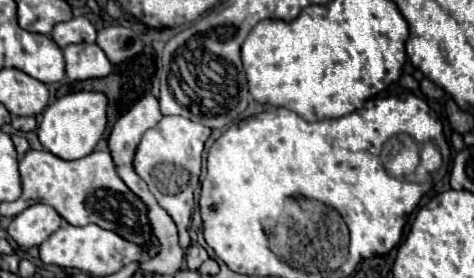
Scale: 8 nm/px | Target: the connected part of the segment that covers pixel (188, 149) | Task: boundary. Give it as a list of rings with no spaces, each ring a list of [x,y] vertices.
[[[163,116],[157,124],[159,128],[151,128],[143,134],[143,140],[139,142],[133,158],[135,172],[147,182],[149,190],[157,198],[157,202],[173,216],[177,228],[179,228],[179,242],[181,248],[189,246],[189,222],[191,222],[191,210],[195,206],[193,192],[199,182],[201,172],[201,156],[203,156],[203,144],[209,138],[211,130],[207,126],[201,126],[189,118],[181,116]]]

